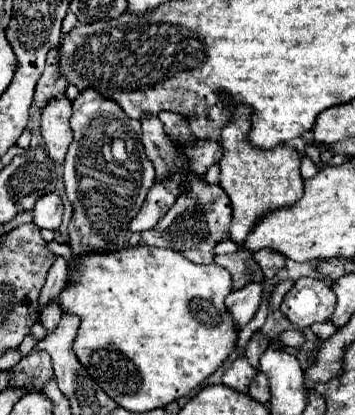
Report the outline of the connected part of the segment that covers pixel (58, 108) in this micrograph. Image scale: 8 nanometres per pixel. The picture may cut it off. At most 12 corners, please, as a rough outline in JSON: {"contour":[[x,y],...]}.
{"contour":[[65,95],[41,113],[45,151],[59,165],[73,141]]}

